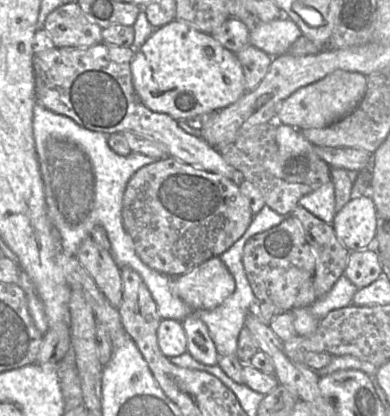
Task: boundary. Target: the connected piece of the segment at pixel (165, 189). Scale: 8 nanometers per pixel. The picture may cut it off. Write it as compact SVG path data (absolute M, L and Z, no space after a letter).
M166 156L152 164L140 168L129 180L123 197L123 226L132 238L138 256L150 268L170 277L184 275L210 258L219 257L219 255L228 250L243 236L250 226L253 216L246 198L240 191L239 182L220 174L200 169L170 156Z

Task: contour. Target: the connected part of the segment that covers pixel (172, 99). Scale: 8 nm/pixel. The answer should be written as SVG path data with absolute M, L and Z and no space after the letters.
M177 18L156 28L135 52L131 73L134 89L142 103L151 111L168 114L175 120L219 111L247 92L243 69L236 54L223 47L211 34Z

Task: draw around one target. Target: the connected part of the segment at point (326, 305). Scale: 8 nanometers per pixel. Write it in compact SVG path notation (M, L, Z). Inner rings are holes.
M343 274L327 294L317 298L309 310L315 318L322 319L333 310L352 305L357 291L358 288Z

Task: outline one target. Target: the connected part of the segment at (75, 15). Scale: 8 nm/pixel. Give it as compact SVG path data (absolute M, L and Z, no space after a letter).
M68 2L52 11L44 30L57 48L90 47L102 40L102 28L90 21L77 2Z

